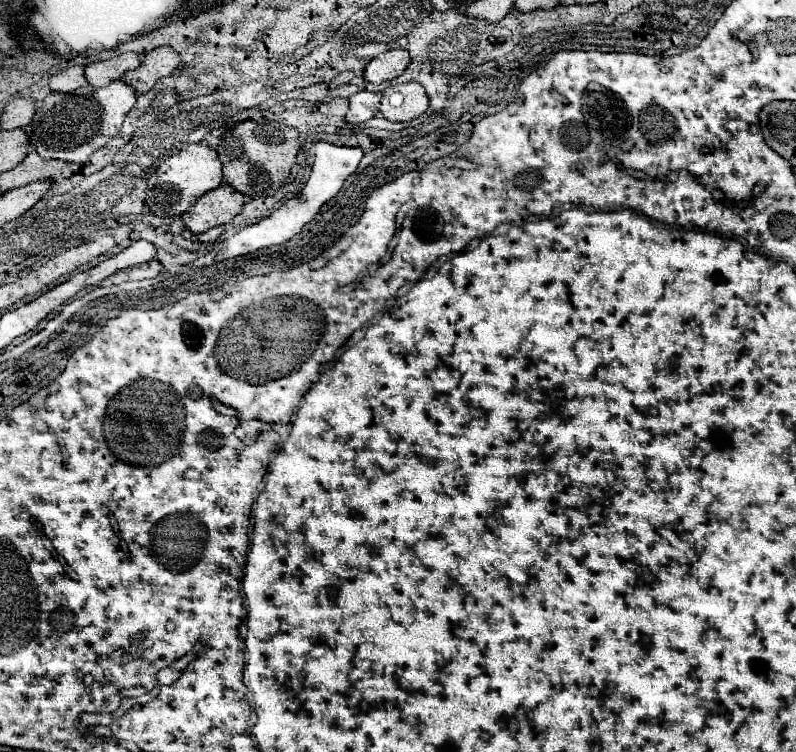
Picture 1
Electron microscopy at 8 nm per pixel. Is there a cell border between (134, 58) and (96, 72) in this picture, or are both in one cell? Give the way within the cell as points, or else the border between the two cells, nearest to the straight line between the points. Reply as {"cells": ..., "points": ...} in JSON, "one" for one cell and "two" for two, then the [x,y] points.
{"cells":"one","points":[[115,64]]}

